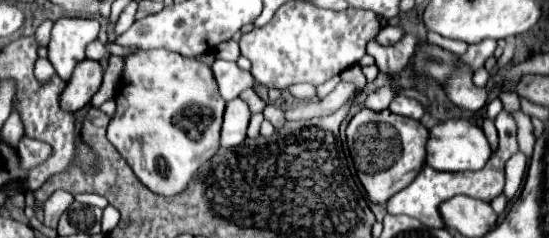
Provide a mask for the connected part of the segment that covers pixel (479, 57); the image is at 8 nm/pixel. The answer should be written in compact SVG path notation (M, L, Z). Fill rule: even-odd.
M486 39L482 43L470 45L464 55L458 55L458 61L464 63L464 65L468 65L472 69L472 73L476 73L480 67L484 67L486 59L492 57L494 49L496 49L496 41L494 39Z

